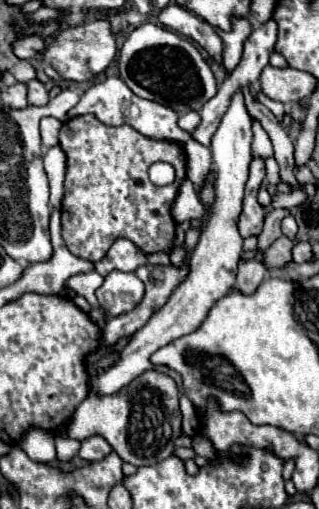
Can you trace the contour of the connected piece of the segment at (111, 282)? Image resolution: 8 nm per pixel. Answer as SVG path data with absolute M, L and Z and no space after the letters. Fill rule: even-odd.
M114 270L104 278L104 284L96 290L96 298L100 302L100 308L92 308L88 312L88 316L100 328L104 328L106 316L116 318L116 316L136 308L136 304L140 304L140 300L144 298L144 284L134 272L116 272ZM106 292L110 292L114 298L114 302L110 306L102 306L102 294L106 294Z

